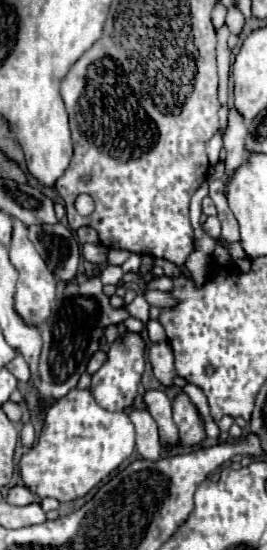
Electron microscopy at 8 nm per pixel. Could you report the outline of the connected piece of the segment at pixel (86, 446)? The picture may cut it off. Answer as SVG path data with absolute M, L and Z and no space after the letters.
M74 388L48 408L38 442L20 460L22 480L38 498L50 496L58 502L72 502L82 498L132 454L134 436L134 424L126 412L104 410L88 390Z

